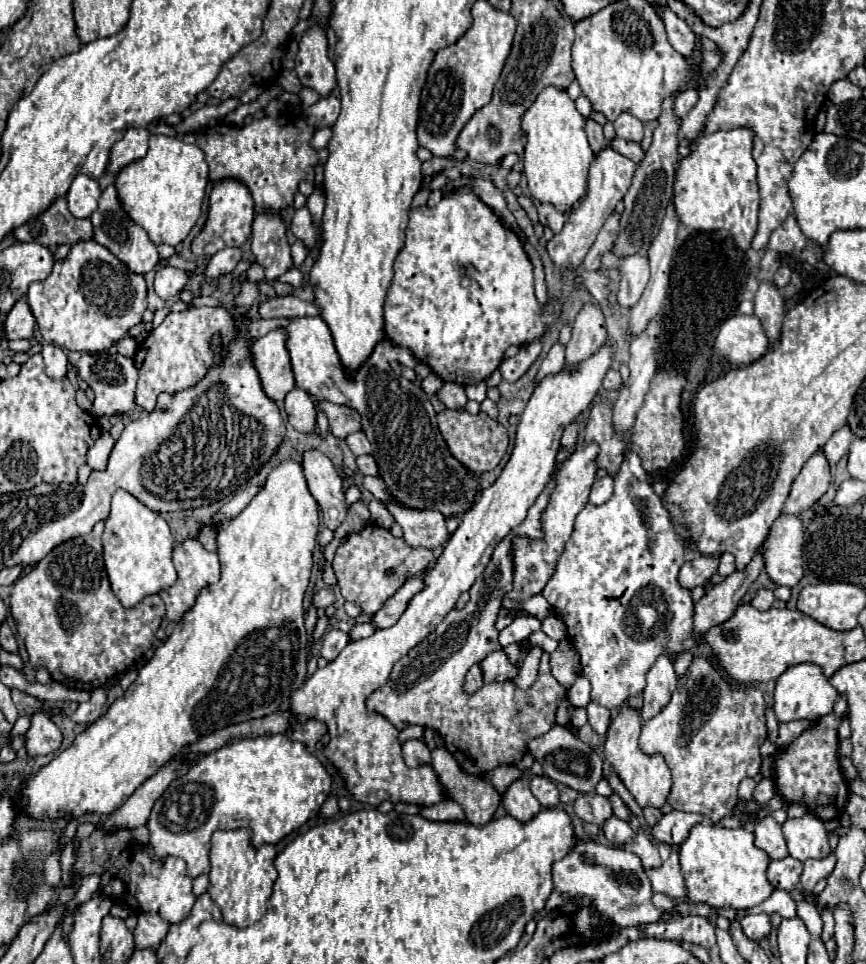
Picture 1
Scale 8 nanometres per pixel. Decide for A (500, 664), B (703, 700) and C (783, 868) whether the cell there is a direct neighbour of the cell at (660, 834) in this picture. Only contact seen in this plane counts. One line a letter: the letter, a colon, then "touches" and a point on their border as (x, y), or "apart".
A: apart
B: touches (691, 811)
C: apart

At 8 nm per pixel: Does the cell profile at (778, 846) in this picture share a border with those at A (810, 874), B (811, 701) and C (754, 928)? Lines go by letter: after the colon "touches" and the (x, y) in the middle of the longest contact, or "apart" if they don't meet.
A: apart
B: apart
C: apart

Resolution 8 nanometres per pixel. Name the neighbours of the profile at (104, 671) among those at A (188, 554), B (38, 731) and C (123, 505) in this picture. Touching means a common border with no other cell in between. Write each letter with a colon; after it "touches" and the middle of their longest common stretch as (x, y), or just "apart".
A: touches (163, 604)
B: apart
C: touches (108, 578)

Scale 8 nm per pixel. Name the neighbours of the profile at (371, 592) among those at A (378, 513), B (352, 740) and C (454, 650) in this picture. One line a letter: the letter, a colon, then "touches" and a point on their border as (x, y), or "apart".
A: touches (380, 526)
B: touches (428, 566)
C: apart

